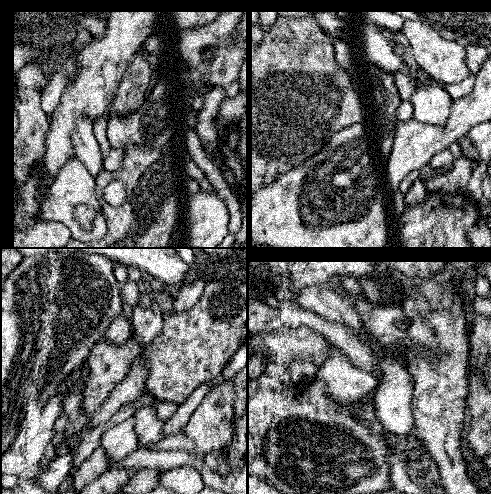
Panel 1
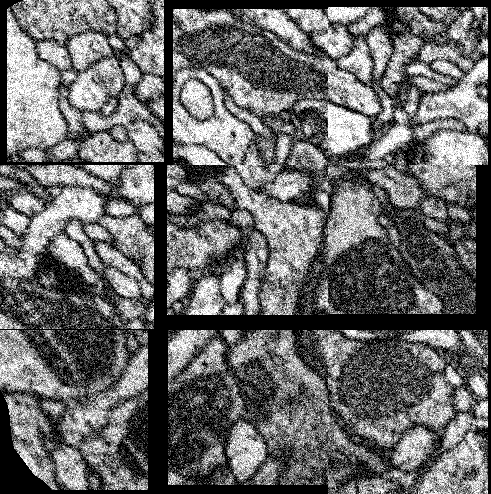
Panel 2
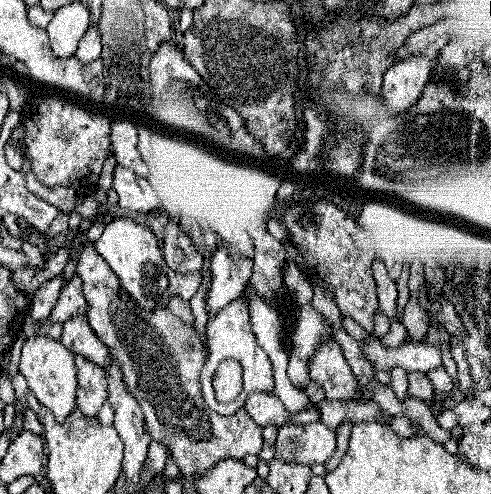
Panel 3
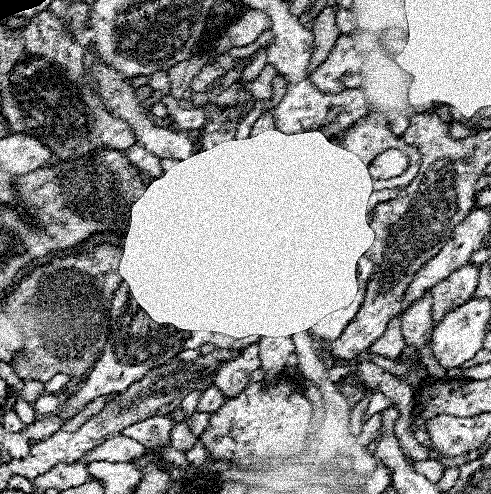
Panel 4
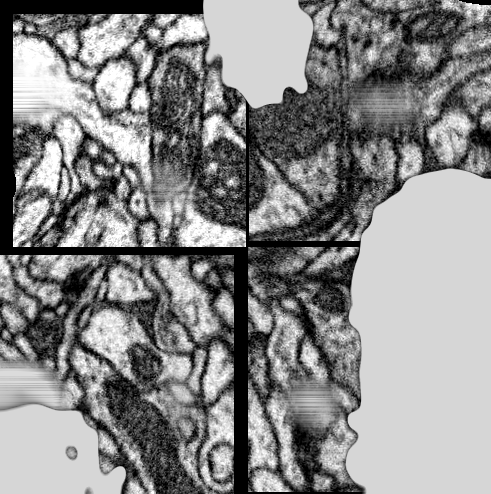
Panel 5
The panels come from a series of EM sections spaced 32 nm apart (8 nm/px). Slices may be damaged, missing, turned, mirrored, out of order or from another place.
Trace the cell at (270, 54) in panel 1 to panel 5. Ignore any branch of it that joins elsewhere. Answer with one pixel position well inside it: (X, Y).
(290, 98)

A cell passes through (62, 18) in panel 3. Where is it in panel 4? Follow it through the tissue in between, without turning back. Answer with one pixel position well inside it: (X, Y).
(119, 478)

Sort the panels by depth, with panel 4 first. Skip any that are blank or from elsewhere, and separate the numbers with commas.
4, 2, 3, 5, 1

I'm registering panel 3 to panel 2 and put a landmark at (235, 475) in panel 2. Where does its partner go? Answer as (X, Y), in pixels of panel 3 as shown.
(429, 70)

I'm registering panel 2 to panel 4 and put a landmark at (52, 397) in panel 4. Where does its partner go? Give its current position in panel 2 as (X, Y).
(471, 383)

